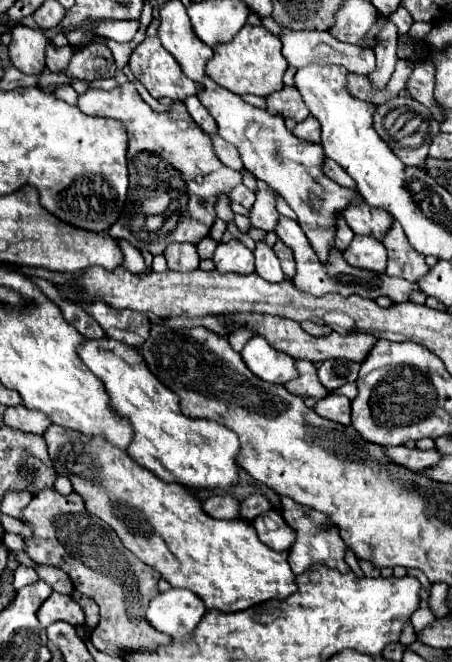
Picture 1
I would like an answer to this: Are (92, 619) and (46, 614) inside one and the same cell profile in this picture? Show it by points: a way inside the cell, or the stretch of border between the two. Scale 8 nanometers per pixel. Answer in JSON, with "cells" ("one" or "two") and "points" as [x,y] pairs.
{"cells":"two","points":[[72,597],[84,609],[85,625]]}

